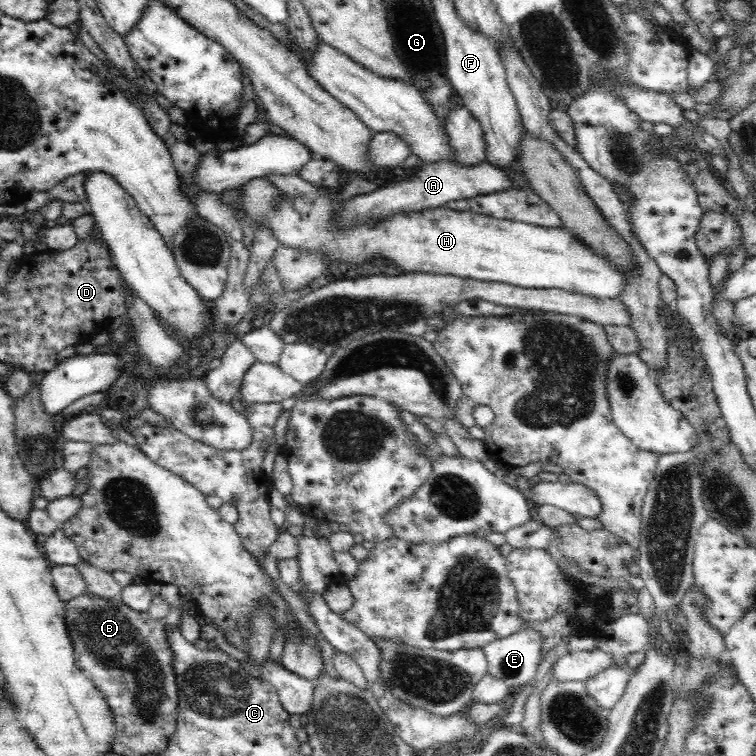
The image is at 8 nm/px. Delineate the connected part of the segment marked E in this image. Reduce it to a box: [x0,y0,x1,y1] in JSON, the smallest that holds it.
[481,629,542,692]

